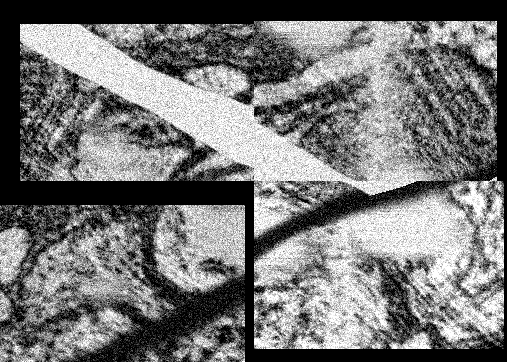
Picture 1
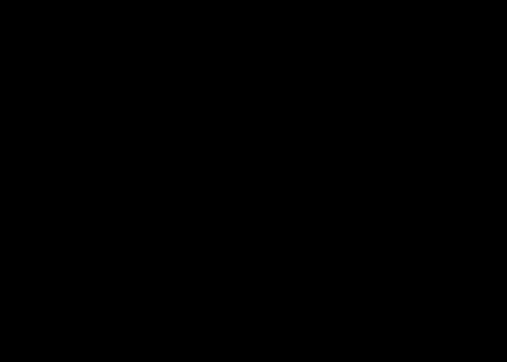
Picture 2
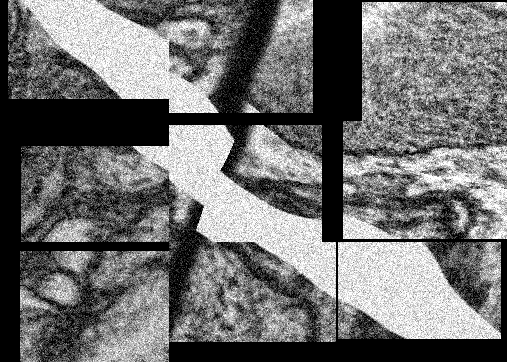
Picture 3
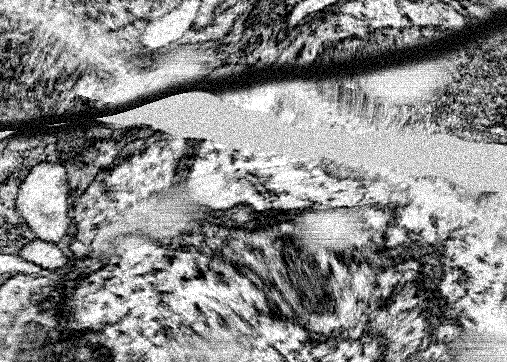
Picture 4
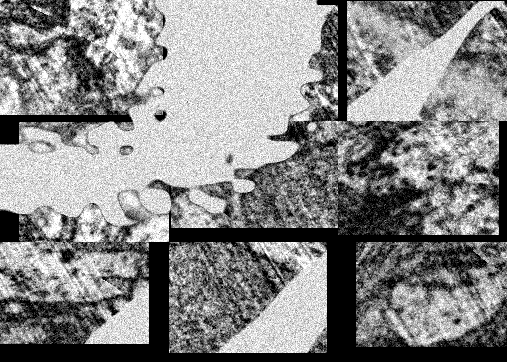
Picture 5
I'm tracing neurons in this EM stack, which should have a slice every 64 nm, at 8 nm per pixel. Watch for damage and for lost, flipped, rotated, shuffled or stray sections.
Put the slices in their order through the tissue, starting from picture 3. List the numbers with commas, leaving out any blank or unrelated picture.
3, 4, 5, 1

